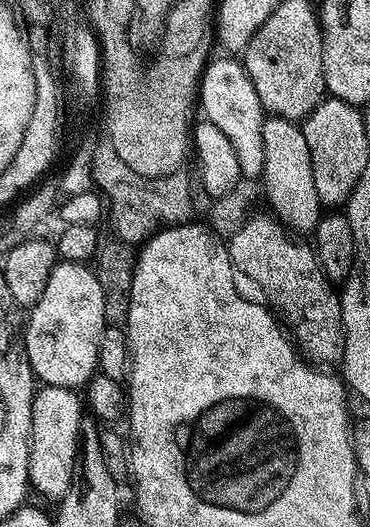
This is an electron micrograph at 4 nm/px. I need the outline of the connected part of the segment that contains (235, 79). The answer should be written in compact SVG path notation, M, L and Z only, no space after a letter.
M216 58L210 59L208 64L205 66L205 71L202 73L200 81L199 108L202 113L205 111L204 119L208 121L208 123L214 124L215 127L217 127L218 130L221 131L221 133L224 134L231 142L231 147L235 149L235 159L239 162L239 170L241 171L242 177L244 177L246 181L257 182L260 181L261 175L263 174L263 162L265 161L263 158L263 126L267 119L267 113L265 111L265 107L263 107L259 102L259 94L255 94L255 86L251 86L251 78L247 74L244 63L237 58L225 59L229 60L216 60Z

